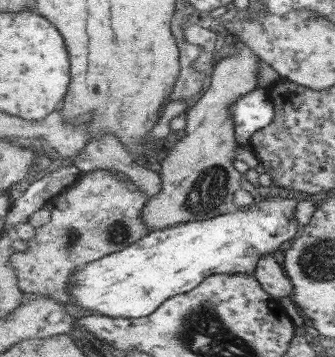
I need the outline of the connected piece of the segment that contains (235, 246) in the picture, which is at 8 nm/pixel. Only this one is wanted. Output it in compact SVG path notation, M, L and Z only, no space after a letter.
M267 197L255 203L252 209L235 211L216 216L209 220L189 221L171 229L151 231L145 238L125 248L123 251L105 256L83 266L83 270L74 272L69 298L83 311L111 318L141 319L154 315L172 296L193 291L205 279L215 274L251 274L256 276L259 260L279 250L284 242L293 242L303 226L299 224L297 200L282 197Z

